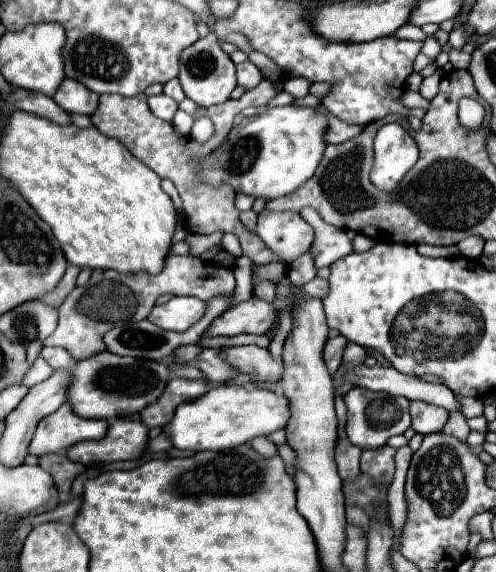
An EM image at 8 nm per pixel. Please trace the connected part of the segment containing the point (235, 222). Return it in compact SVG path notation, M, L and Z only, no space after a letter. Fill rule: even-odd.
M265 78L257 88L253 88L251 92L245 92L239 100L227 100L223 104L209 106L207 116L215 124L215 134L205 144L199 144L199 142L185 138L185 136L179 136L169 122L155 118L149 110L149 106L147 106L145 94L139 94L139 96L133 96L133 98L123 98L119 94L103 94L101 100L99 100L99 108L97 108L95 116L91 116L91 122L105 136L119 140L137 160L141 160L147 168L151 168L159 178L169 178L175 184L175 188L177 188L177 192L183 200L183 210L187 214L187 222L189 222L191 232L195 232L195 234L213 234L217 230L219 232L231 232L239 238L243 254L249 256L255 264L269 264L269 262L275 262L275 260L283 262L281 256L277 256L271 248L267 248L263 242L259 242L259 238L253 236L243 226L243 222L239 220L239 210L235 208L233 188L227 186L227 184L223 184L219 188L207 186L205 182L199 180L195 166L191 166L193 160L203 160L207 154L211 154L211 150L219 148L225 142L225 138L227 138L227 134L233 126L235 114L239 114L247 106L255 106L255 108L263 110L277 94L279 94L277 86L271 80Z

